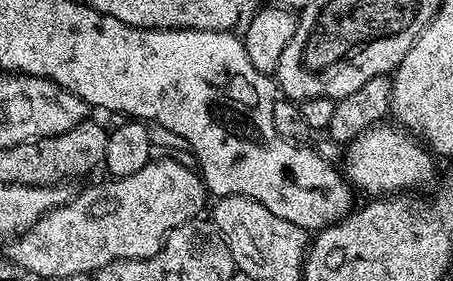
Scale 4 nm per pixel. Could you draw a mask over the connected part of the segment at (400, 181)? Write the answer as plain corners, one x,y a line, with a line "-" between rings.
381,123
371,125
362,135
358,135
354,140
347,142
344,153
344,165
342,172
348,179
353,190
369,193
367,196
372,199
379,199
385,195
400,195
405,191
416,191
419,185
424,185
432,177
433,154
427,148
422,147
421,142
413,137
407,129
399,124

